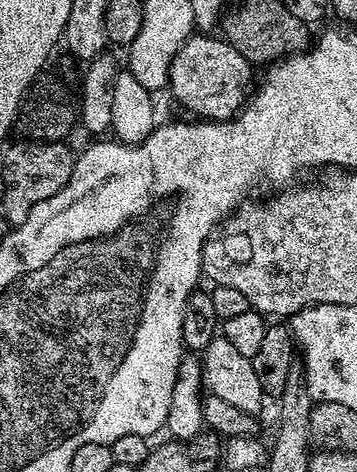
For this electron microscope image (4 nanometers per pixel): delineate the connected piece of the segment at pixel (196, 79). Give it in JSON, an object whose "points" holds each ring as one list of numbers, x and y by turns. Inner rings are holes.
{"points":[[192,34,182,44,171,62,168,88,184,107,200,115,197,117,206,120,229,120,237,115,251,95,254,86,252,71,254,66,250,60,244,58,224,38,210,34]]}

